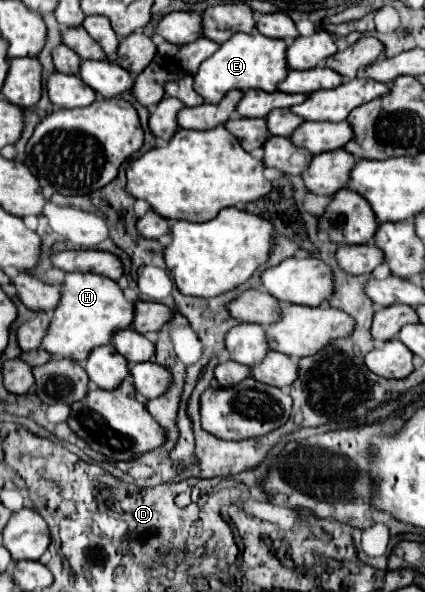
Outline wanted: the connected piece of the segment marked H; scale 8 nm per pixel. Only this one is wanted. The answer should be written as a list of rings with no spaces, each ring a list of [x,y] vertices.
[[[66,274],[62,282],[62,296],[54,308],[52,322],[42,340],[42,348],[54,358],[70,358],[82,362],[88,358],[90,350],[108,344],[116,330],[128,328],[134,320],[134,304],[128,302],[114,280],[98,274]]]

